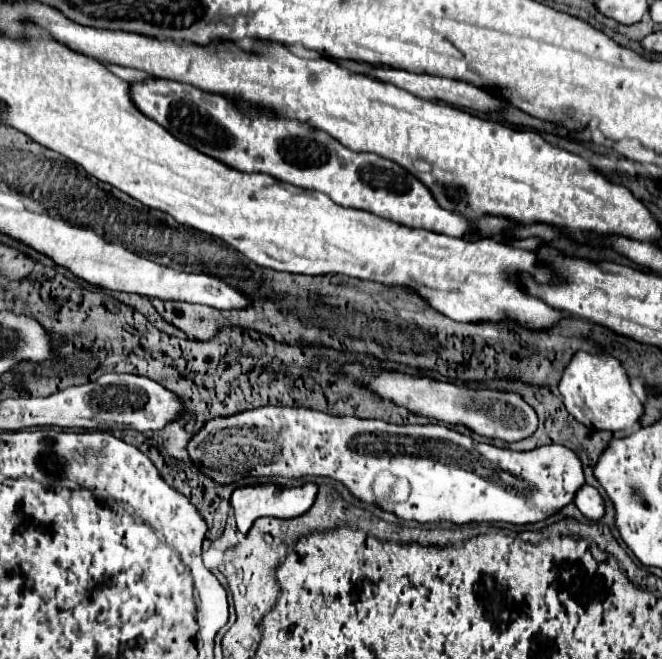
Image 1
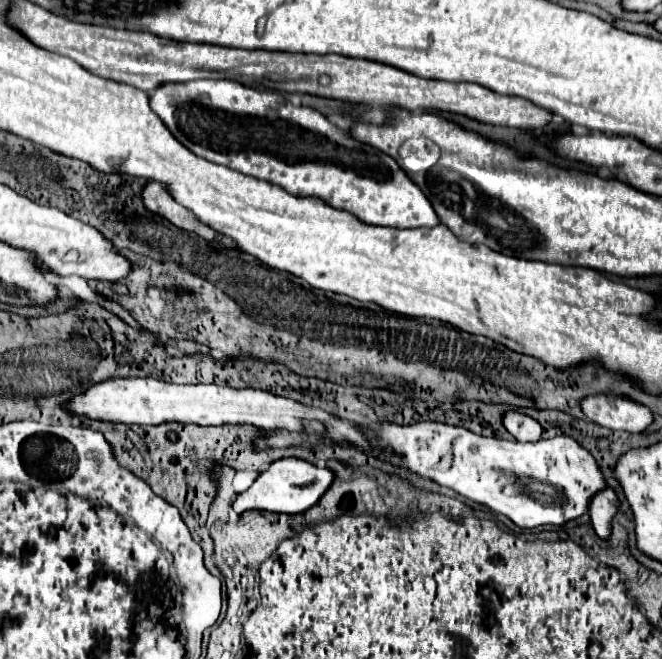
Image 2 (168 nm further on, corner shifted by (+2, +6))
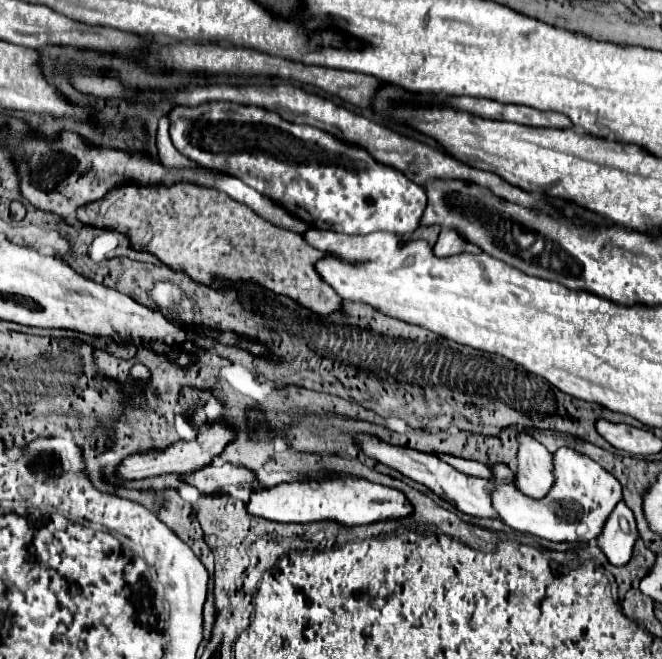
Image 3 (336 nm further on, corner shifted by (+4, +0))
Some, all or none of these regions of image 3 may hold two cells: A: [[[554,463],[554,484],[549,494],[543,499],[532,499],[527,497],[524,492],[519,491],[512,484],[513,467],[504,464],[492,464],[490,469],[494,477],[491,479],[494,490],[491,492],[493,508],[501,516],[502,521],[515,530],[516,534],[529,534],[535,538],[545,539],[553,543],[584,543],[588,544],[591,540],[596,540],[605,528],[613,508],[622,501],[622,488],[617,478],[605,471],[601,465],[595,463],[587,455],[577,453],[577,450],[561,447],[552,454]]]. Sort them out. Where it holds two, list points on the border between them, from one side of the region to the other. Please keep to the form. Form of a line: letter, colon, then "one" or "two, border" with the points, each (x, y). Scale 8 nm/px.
A: one

